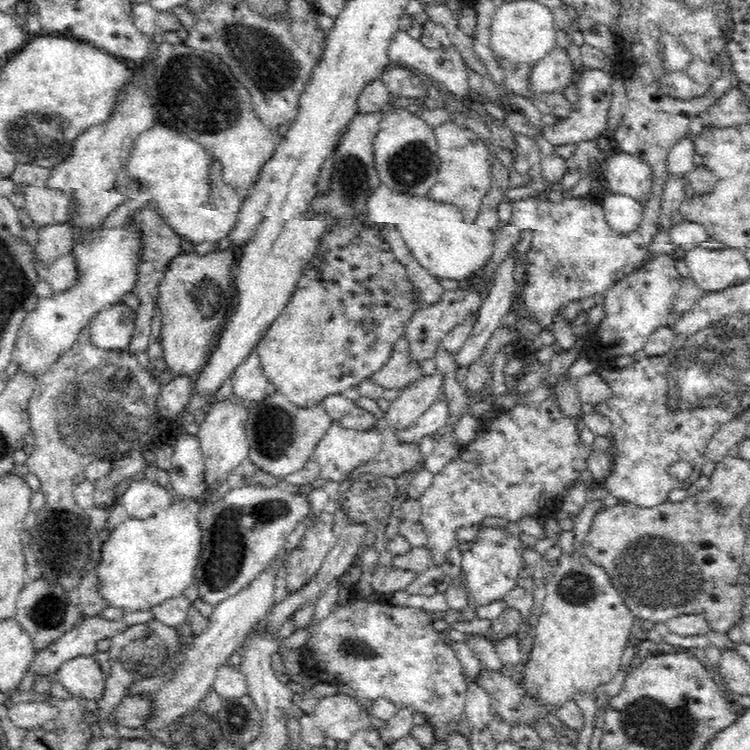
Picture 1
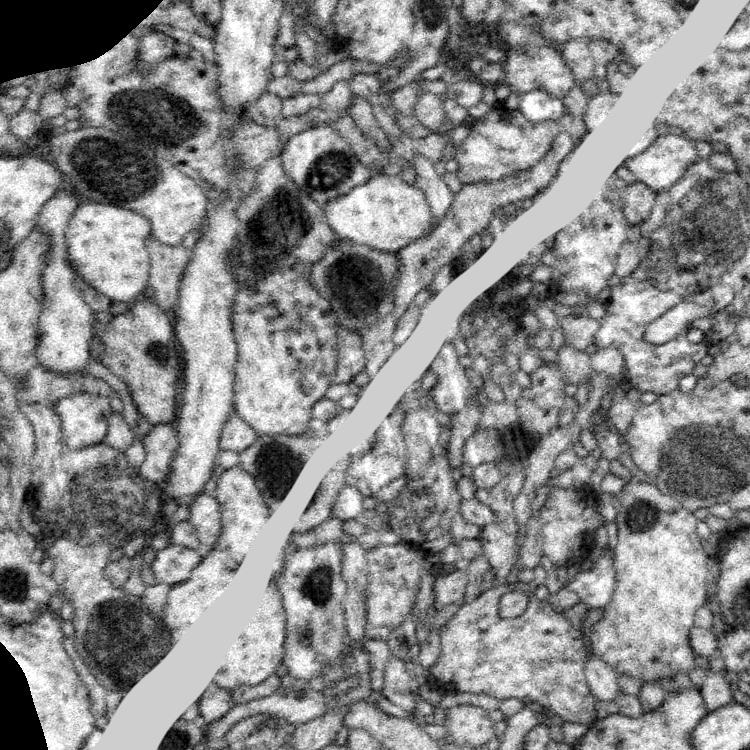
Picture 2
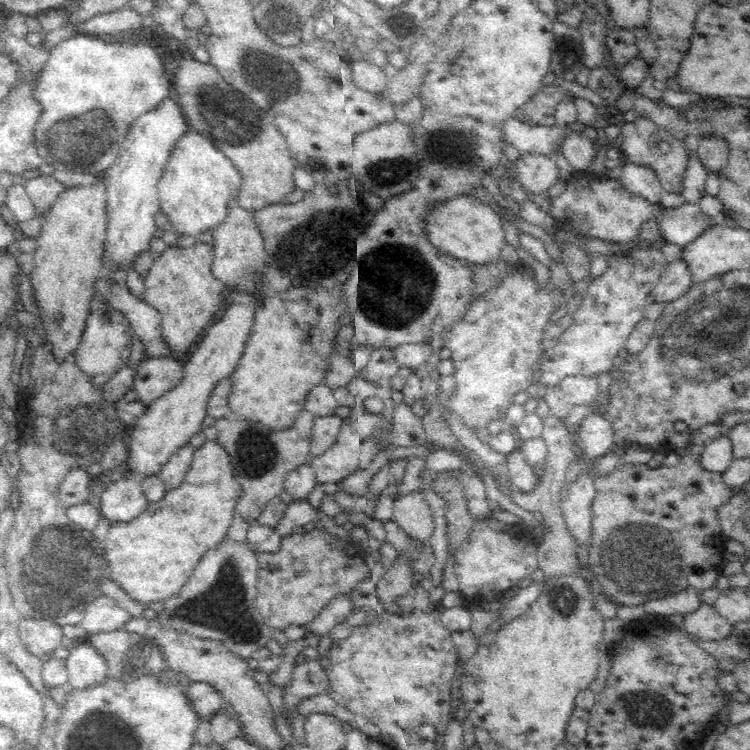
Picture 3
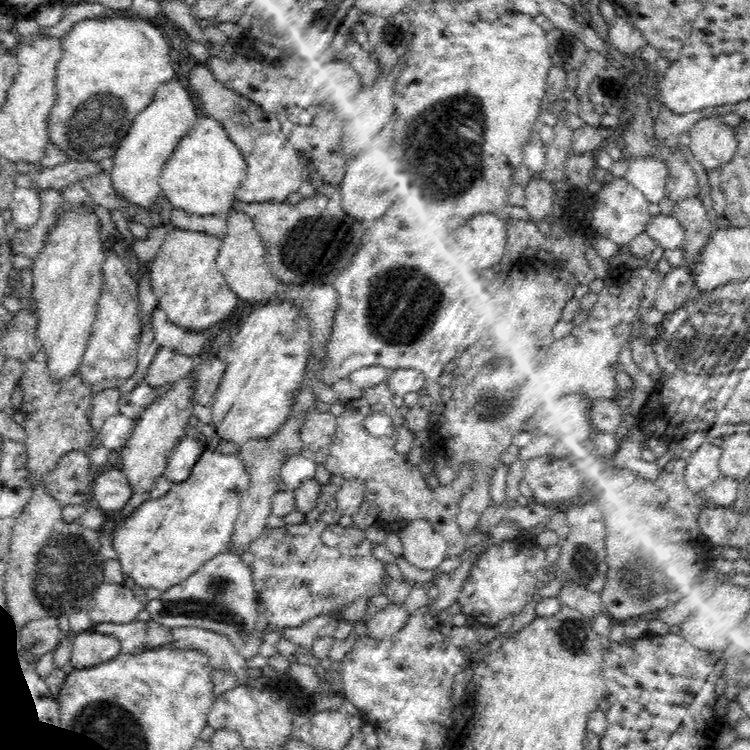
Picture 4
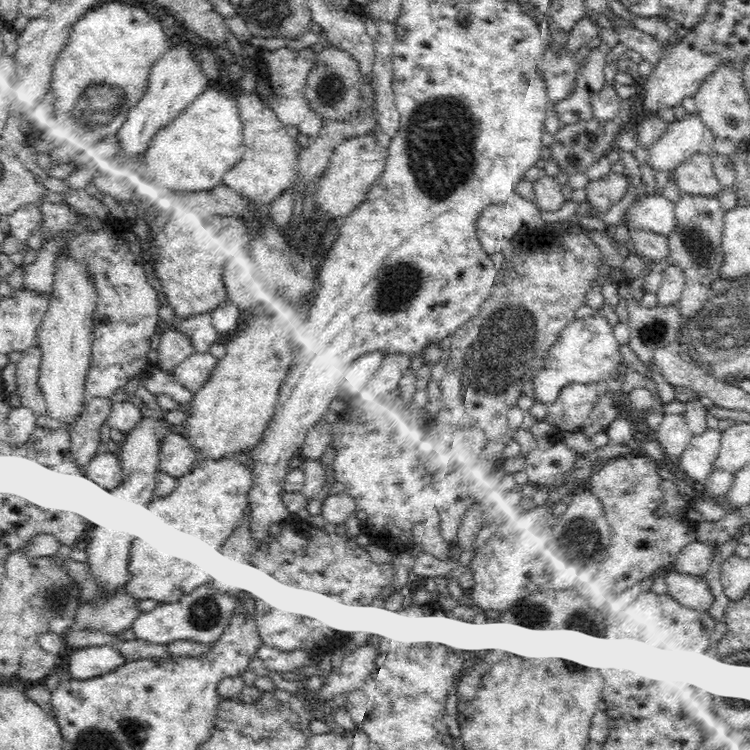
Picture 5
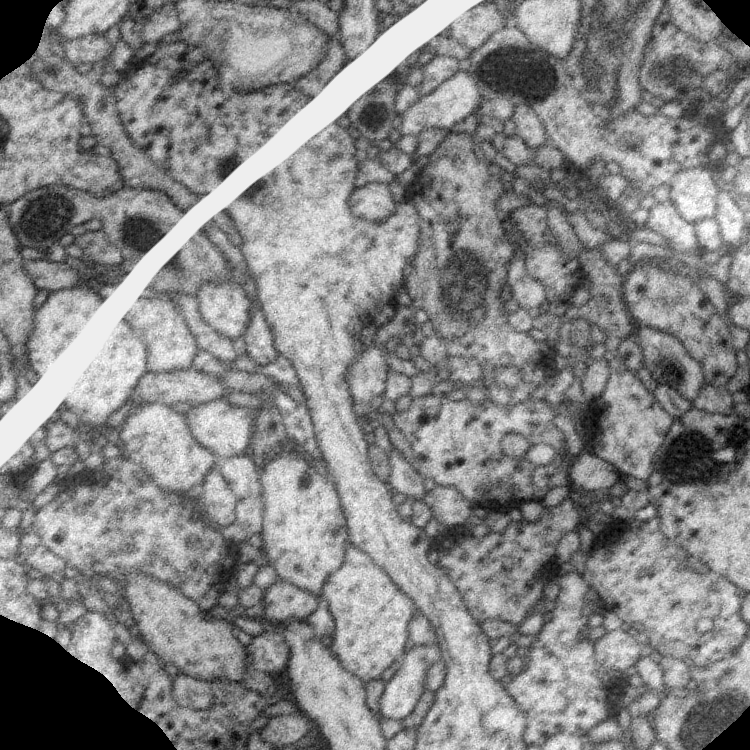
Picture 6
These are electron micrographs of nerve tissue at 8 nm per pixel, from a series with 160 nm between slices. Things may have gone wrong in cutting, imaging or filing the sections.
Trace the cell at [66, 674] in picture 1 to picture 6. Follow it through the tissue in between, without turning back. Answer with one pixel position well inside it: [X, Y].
[400, 747]

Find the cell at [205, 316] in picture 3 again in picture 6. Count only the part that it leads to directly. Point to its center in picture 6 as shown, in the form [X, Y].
[156, 438]

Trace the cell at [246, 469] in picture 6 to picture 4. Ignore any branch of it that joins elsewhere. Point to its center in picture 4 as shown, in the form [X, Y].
[167, 336]

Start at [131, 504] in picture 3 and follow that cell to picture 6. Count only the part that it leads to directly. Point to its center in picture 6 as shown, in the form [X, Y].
[268, 652]

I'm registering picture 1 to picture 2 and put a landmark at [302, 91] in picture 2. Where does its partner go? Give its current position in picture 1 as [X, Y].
[402, 86]

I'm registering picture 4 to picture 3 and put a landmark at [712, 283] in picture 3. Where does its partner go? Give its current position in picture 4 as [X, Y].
[710, 289]

